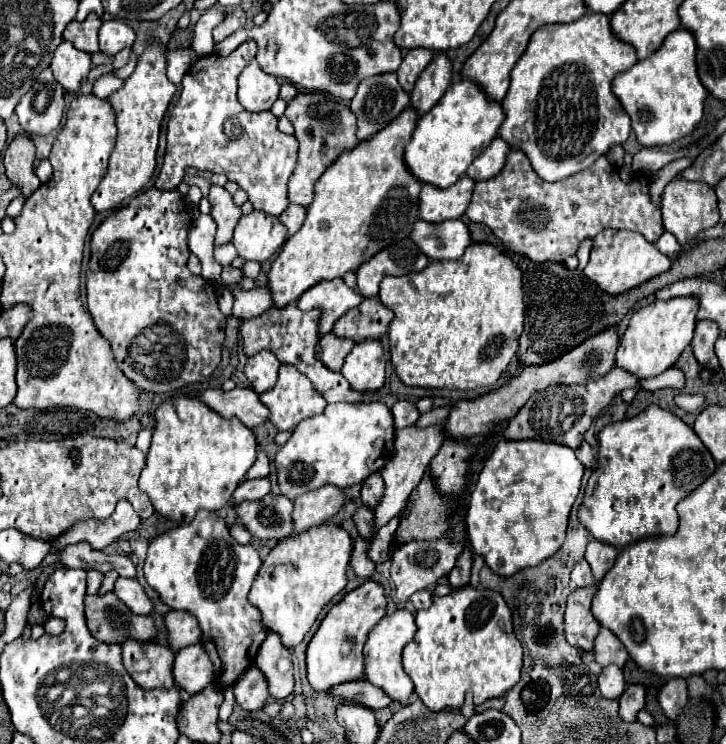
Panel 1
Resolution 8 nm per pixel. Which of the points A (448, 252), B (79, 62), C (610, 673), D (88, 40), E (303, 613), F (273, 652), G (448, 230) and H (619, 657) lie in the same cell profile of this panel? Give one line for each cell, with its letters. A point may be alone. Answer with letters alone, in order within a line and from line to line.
A G
B
C
D
E
F
H

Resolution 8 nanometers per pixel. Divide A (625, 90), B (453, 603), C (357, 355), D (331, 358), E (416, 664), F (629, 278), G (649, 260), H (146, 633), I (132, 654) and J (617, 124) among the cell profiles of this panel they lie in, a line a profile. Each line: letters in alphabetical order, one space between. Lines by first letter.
A
B E
C
D
F G
H
I
J

